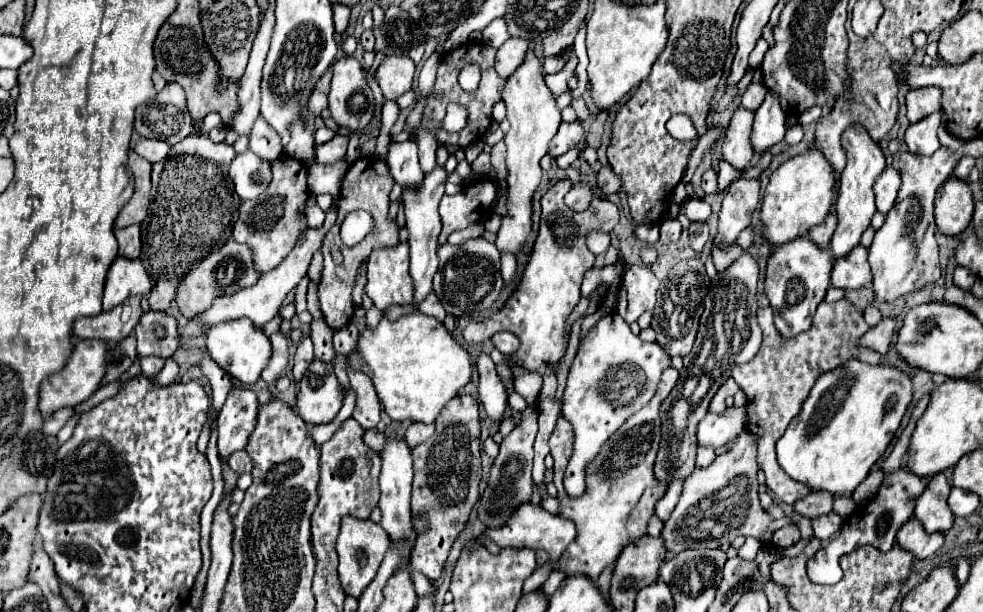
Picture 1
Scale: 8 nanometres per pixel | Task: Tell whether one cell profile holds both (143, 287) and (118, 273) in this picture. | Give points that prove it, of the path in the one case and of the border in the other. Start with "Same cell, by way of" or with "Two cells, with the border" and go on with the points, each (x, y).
Same cell, by way of (124, 284)

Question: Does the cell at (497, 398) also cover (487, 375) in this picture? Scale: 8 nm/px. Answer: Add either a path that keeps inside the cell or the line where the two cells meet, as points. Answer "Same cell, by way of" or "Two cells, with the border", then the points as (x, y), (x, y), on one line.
Same cell, by way of (490, 387)

